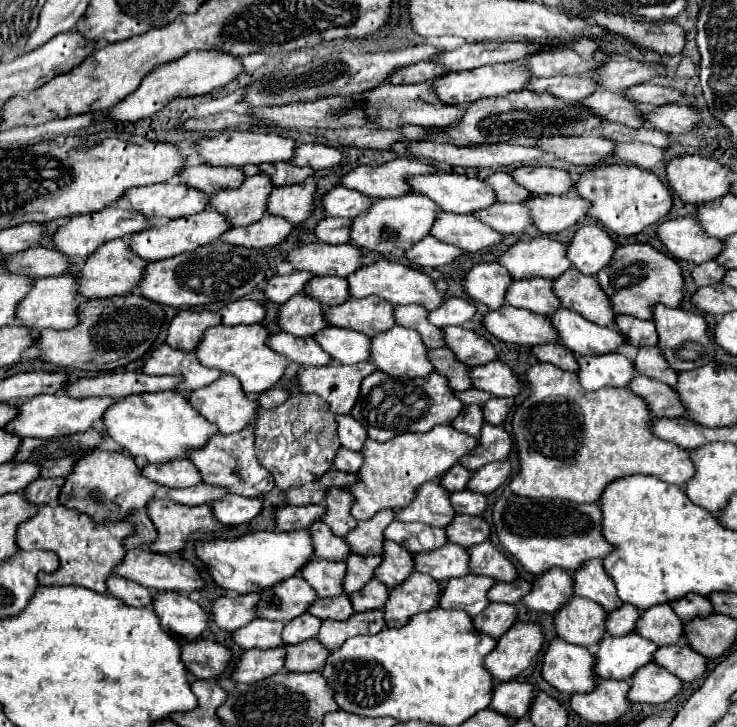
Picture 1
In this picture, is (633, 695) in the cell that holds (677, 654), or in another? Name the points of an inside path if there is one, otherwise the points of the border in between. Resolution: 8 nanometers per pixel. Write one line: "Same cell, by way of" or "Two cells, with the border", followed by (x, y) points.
Two cells, with the border (653, 662), (667, 669), (672, 675), (683, 680), (683, 682)

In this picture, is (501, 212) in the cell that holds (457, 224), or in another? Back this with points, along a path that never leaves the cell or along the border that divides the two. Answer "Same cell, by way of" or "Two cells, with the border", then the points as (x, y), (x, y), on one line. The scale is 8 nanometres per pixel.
Two cells, with the border (472, 214), (478, 221), (485, 223), (496, 233), (501, 233), (504, 237)

